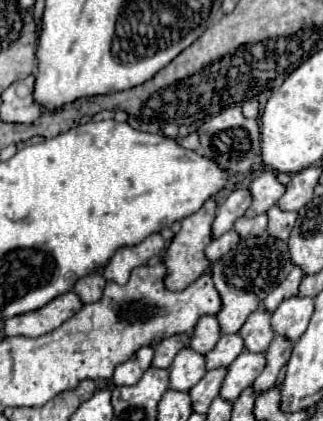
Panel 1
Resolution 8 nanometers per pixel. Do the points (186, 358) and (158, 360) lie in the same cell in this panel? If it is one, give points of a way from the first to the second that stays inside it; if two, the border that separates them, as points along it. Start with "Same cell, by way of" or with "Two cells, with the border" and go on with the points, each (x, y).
Two cells, with the border (169, 370), (169, 367), (171, 367), (173, 361), (175, 360), (175, 357), (177, 356), (177, 353), (181, 349), (184, 349), (185, 347), (189, 346)

